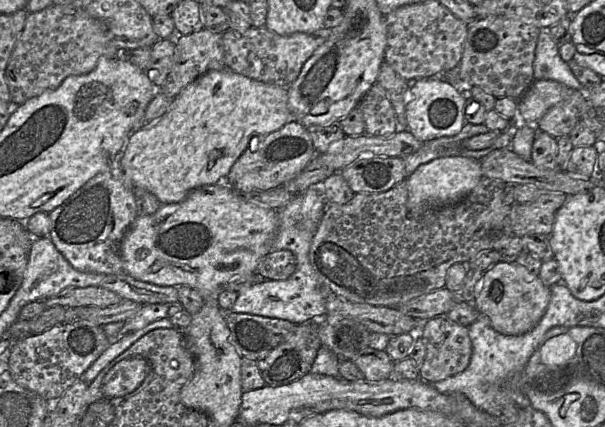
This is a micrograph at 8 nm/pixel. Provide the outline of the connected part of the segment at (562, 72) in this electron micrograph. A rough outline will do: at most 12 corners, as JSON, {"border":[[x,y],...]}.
{"border":[[548,29],[540,30],[534,79],[582,90]]}

